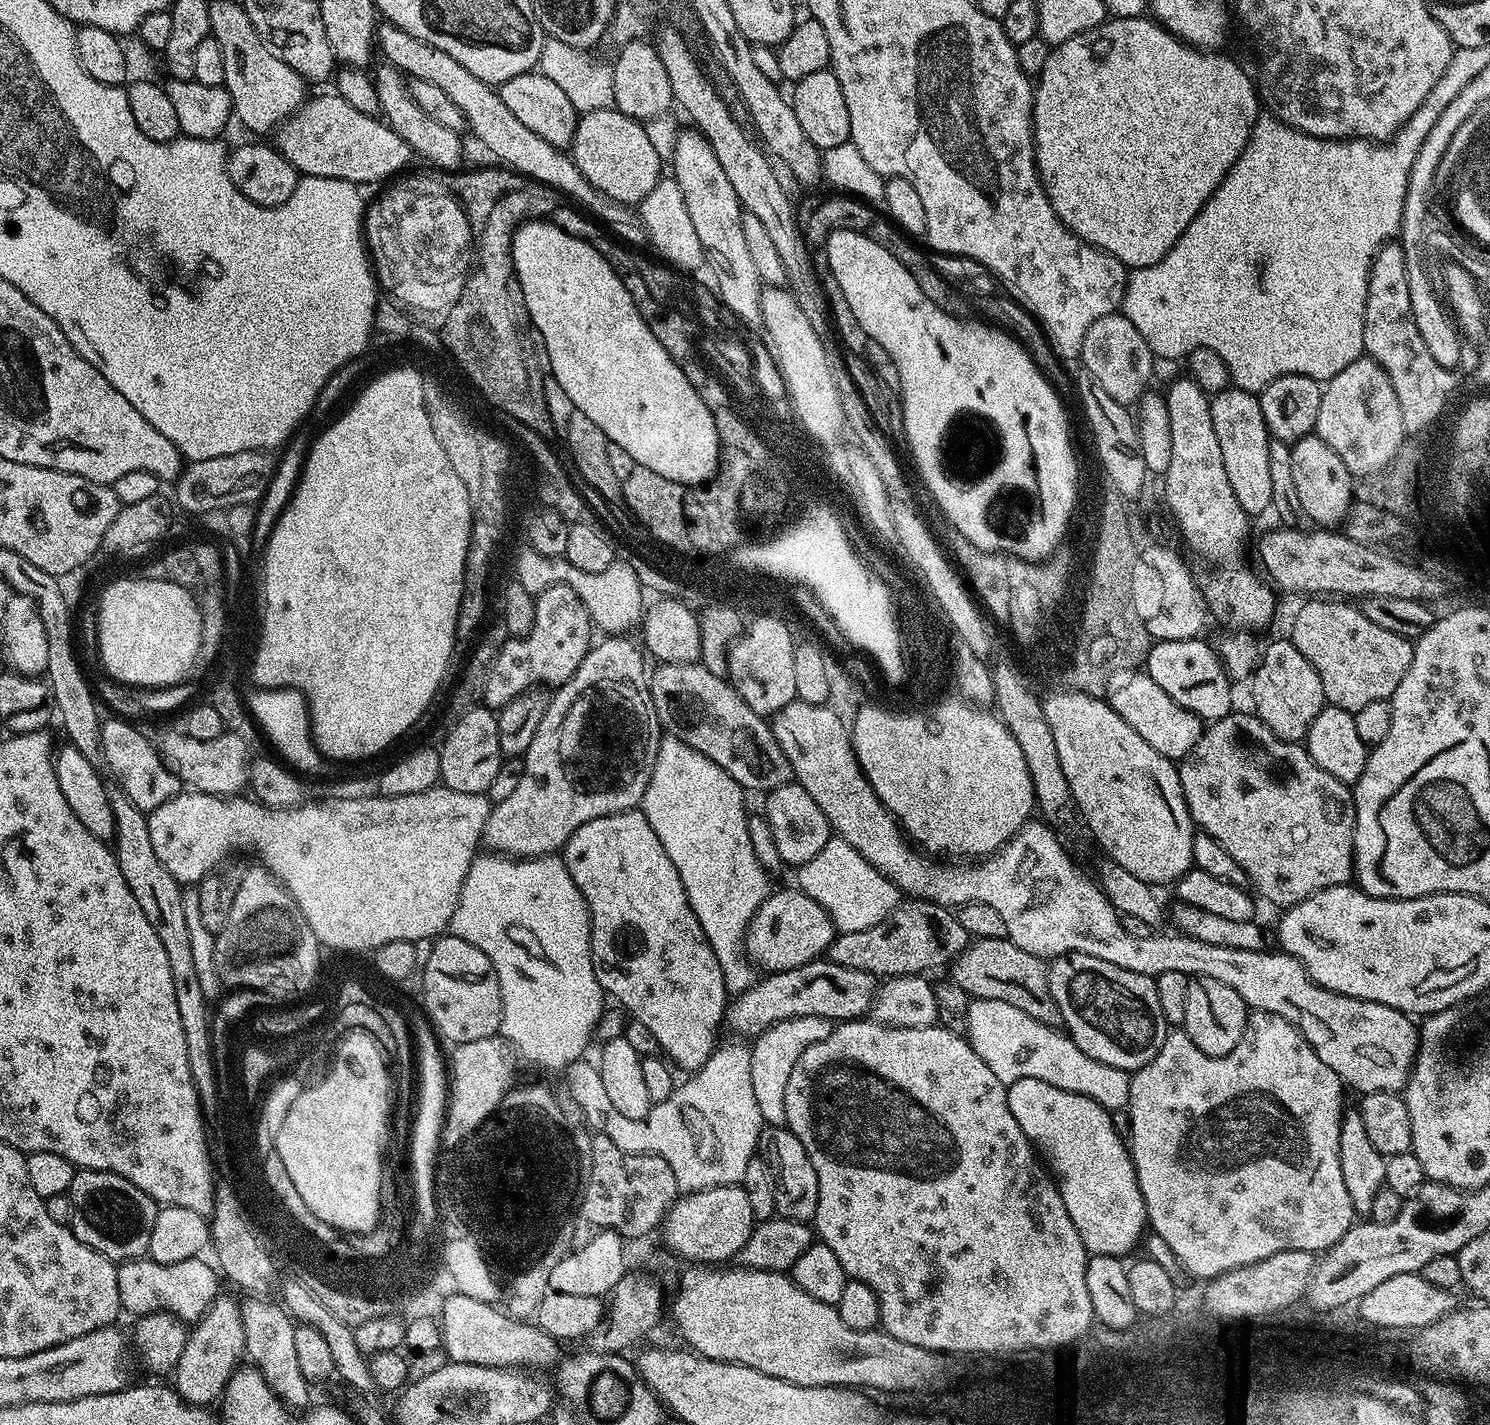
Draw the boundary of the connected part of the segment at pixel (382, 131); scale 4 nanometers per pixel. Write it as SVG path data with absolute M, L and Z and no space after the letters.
M335 94L316 96L313 100L312 97L305 99L300 109L276 129L274 146L301 176L342 178L357 186L372 184L375 180L385 179L384 181L387 181L389 178L403 173L409 167L409 165L407 166L408 159L413 159L414 156L412 148L406 146L406 142L402 142L402 138L398 138L398 134L394 134L394 130L388 127L383 119L362 114L362 110L354 110L354 106L350 106L350 102L346 102Z

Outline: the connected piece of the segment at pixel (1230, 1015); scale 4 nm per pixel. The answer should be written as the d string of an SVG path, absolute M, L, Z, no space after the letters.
M1193 976L1189 979L1186 990L1186 1018L1182 1031L1188 1035L1188 1040L1193 1044L1195 1051L1201 1056L1225 1056L1238 1046L1242 1034L1246 1030L1246 1022L1250 1015L1247 1004L1238 998L1235 990L1218 982L1214 978Z

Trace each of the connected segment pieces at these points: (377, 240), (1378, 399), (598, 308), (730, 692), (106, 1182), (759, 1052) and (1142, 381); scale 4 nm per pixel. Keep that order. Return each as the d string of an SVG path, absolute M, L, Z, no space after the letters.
M404 174L388 186L373 204L371 201L367 205L362 225L379 287L401 305L409 304L420 312L443 313L462 294L474 263L470 222L462 218L462 206L456 208L452 198L444 196L432 182L411 178L406 182Z
M1365 354L1360 359L1350 362L1350 366L1346 366L1346 370L1342 370L1342 374L1338 374L1332 380L1327 381L1322 388L1322 406L1318 406L1318 422L1314 429L1315 435L1322 438L1322 442L1326 442L1326 446L1330 446L1330 450L1334 450L1334 454L1338 454L1338 458L1342 458L1342 462L1346 462L1346 466L1351 470L1353 477L1361 478L1366 475L1372 475L1376 471L1381 471L1390 458L1393 458L1395 450L1405 438L1404 423L1402 422L1402 406L1398 406L1398 394L1394 394L1394 386L1390 386L1390 378L1386 374L1386 370L1382 370L1382 366L1372 359L1371 356Z
M533 218L520 224L516 231L512 233L512 271L515 283L520 284L519 295L524 299L524 311L527 319L532 319L532 324L536 327L536 332L540 335L540 340L544 343L544 352L548 355L548 364L552 367L552 376L556 379L558 387L564 391L566 399L572 403L571 407L577 412L586 414L598 430L602 430L609 438L609 441L619 441L628 449L630 455L634 456L637 465L651 466L654 471L660 472L662 478L687 482L686 480L696 480L692 482L708 482L717 475L720 465L721 441L719 430L716 429L715 420L710 409L704 405L703 398L695 391L685 369L676 362L674 358L663 348L662 342L658 342L653 332L653 325L644 319L638 309L635 308L634 299L630 296L627 286L621 276L610 266L608 256L600 253L592 244L587 244L580 236L575 236L572 232L567 232L564 228L559 228L556 224L543 224L545 221L540 218Z
M699 662L695 664L660 664L653 672L651 669L647 687L657 720L660 721L665 733L672 735L676 740L685 742L699 753L706 754L712 762L722 766L745 791L751 792L752 790L764 794L793 781L792 767L781 747L778 746L771 725L765 717L750 709L750 706L746 706L744 699L736 693L736 689L725 677L710 674L710 670L706 670L706 666Z
M80 1170L77 1171L76 1177L72 1180L71 1196L73 1212L72 1220L70 1219L70 1227L72 1233L83 1244L98 1250L98 1254L102 1254L114 1262L139 1260L147 1253L150 1246L150 1230L154 1230L154 1218L158 1211L158 1205L141 1188L134 1186L126 1178L122 1178L113 1172Z
M817 1016L806 1018L790 1018L786 1022L778 1022L770 1026L761 1036L755 1037L751 1045L750 1078L754 1081L754 1098L758 1098L758 1110L762 1114L765 1125L786 1125L786 1081L790 1079L790 1070L794 1070L794 1062L802 1058L806 1046L814 1046L814 1042L822 1042L832 1033L833 1021Z
M1113 314L1106 318L1098 318L1090 330L1086 330L1086 338L1082 338L1082 350L1079 363L1084 364L1083 371L1092 377L1114 402L1132 406L1140 400L1149 389L1152 380L1152 363L1154 357L1146 338L1138 334L1134 322L1130 322L1123 314Z

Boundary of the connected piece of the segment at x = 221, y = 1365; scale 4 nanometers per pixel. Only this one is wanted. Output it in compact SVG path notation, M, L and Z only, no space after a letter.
M224 1294L217 1295L212 1305L199 1320L195 1321L194 1327L189 1331L188 1341L182 1350L182 1358L178 1358L174 1369L176 1393L188 1404L215 1405L223 1397L224 1387L228 1385L232 1373L237 1371L241 1363L240 1356L242 1360L244 1355L240 1304Z

